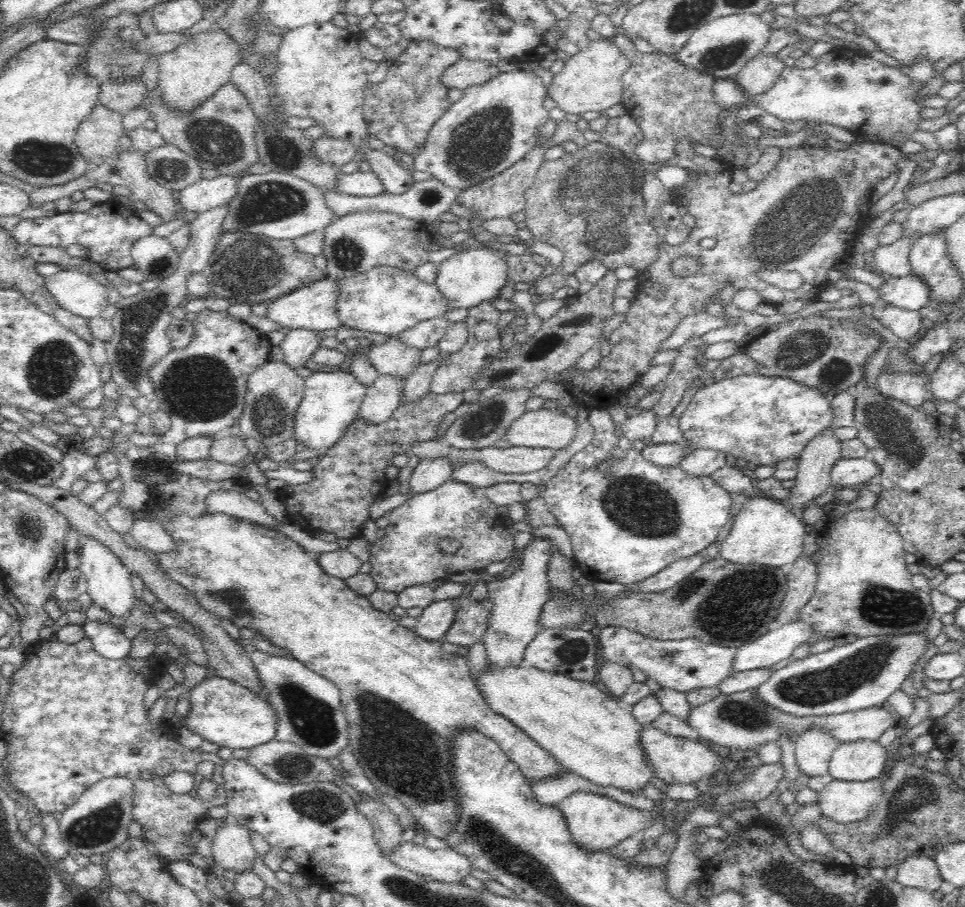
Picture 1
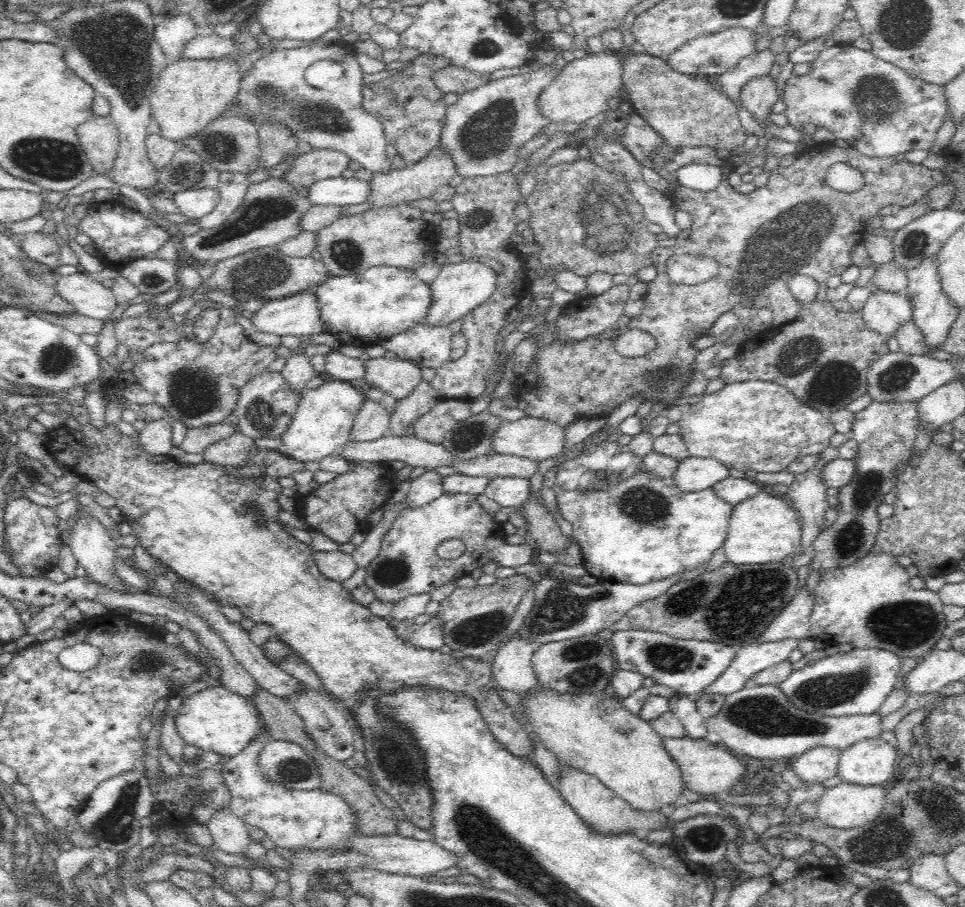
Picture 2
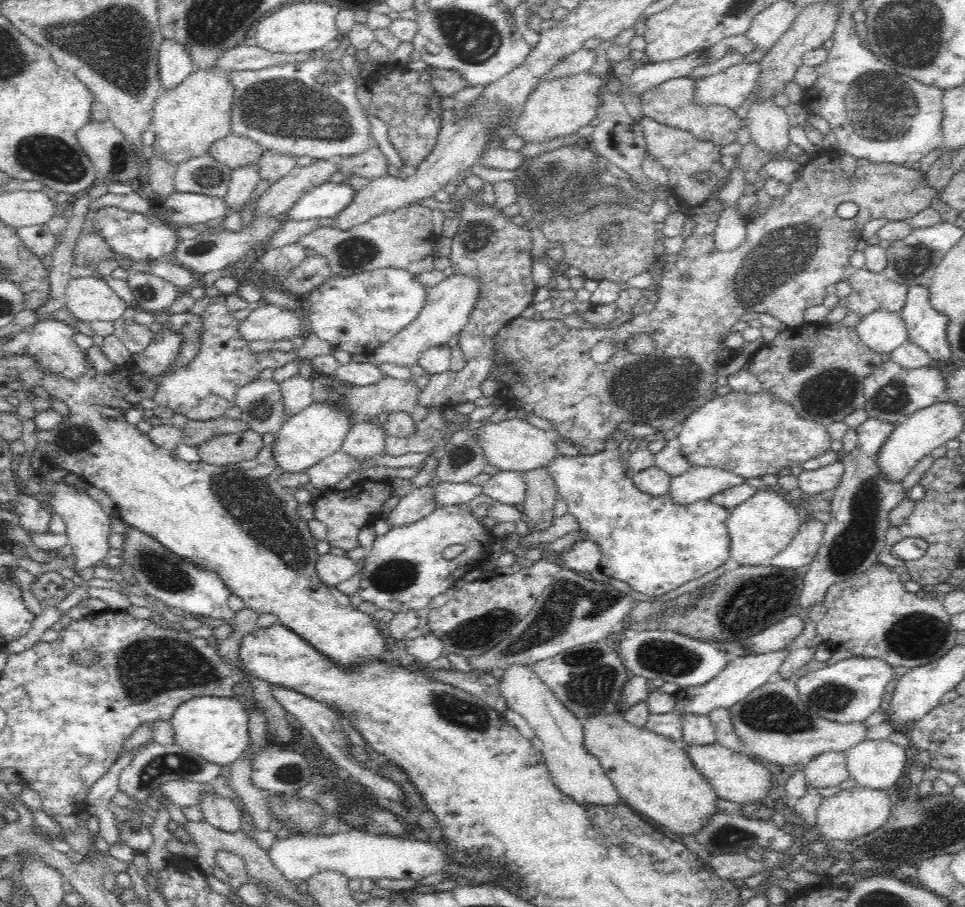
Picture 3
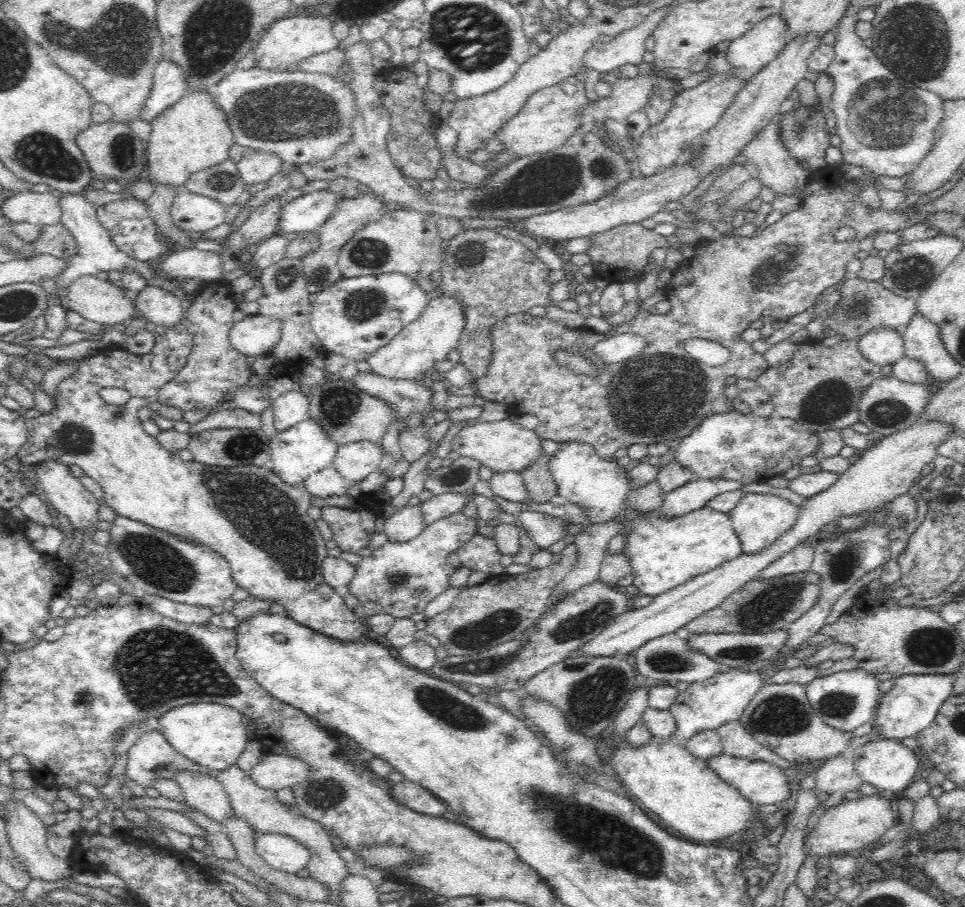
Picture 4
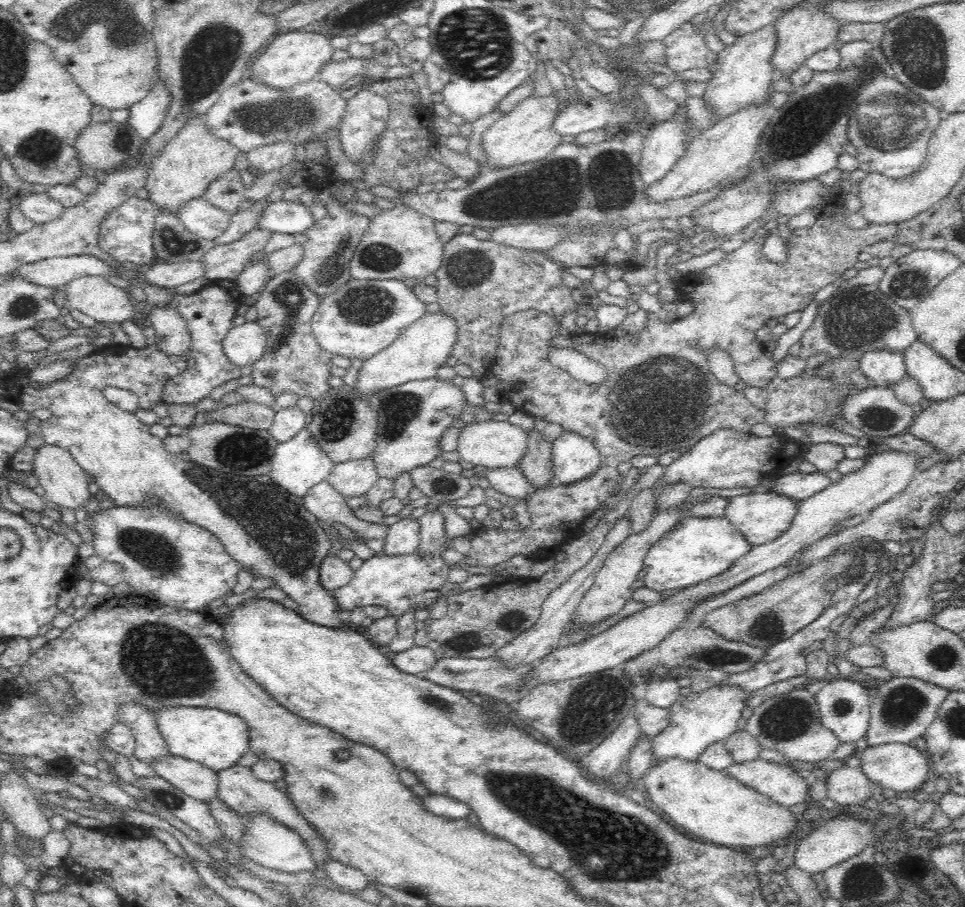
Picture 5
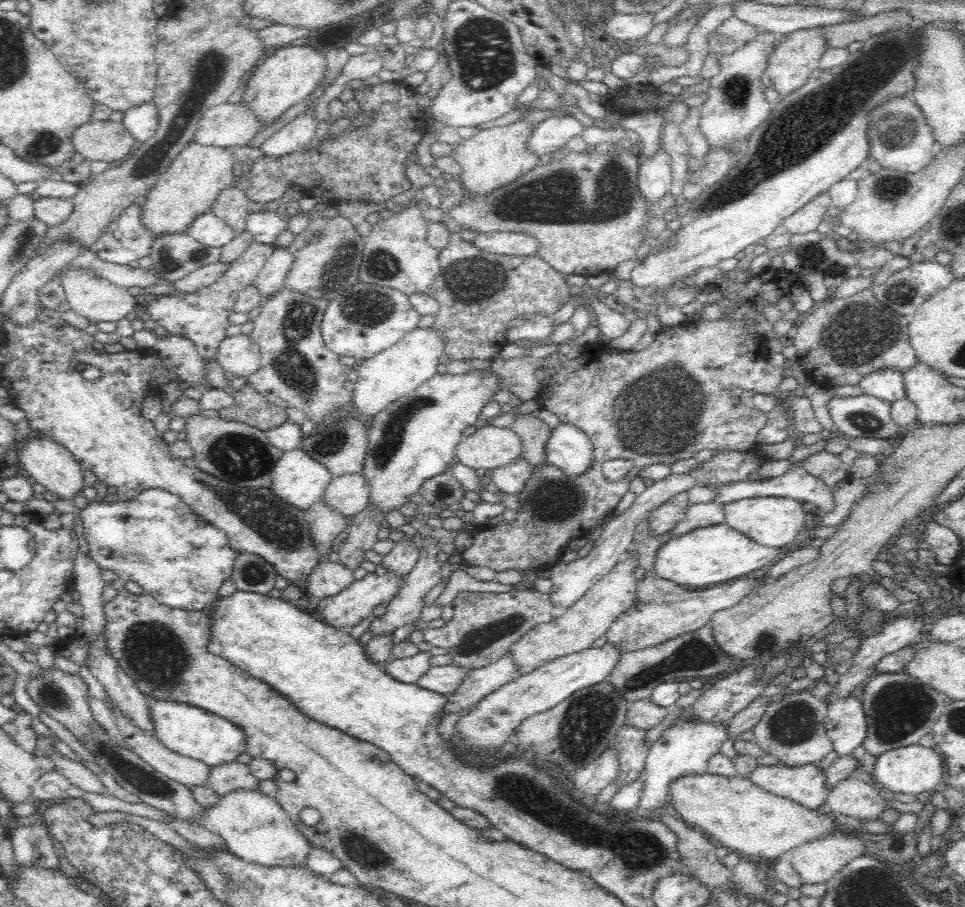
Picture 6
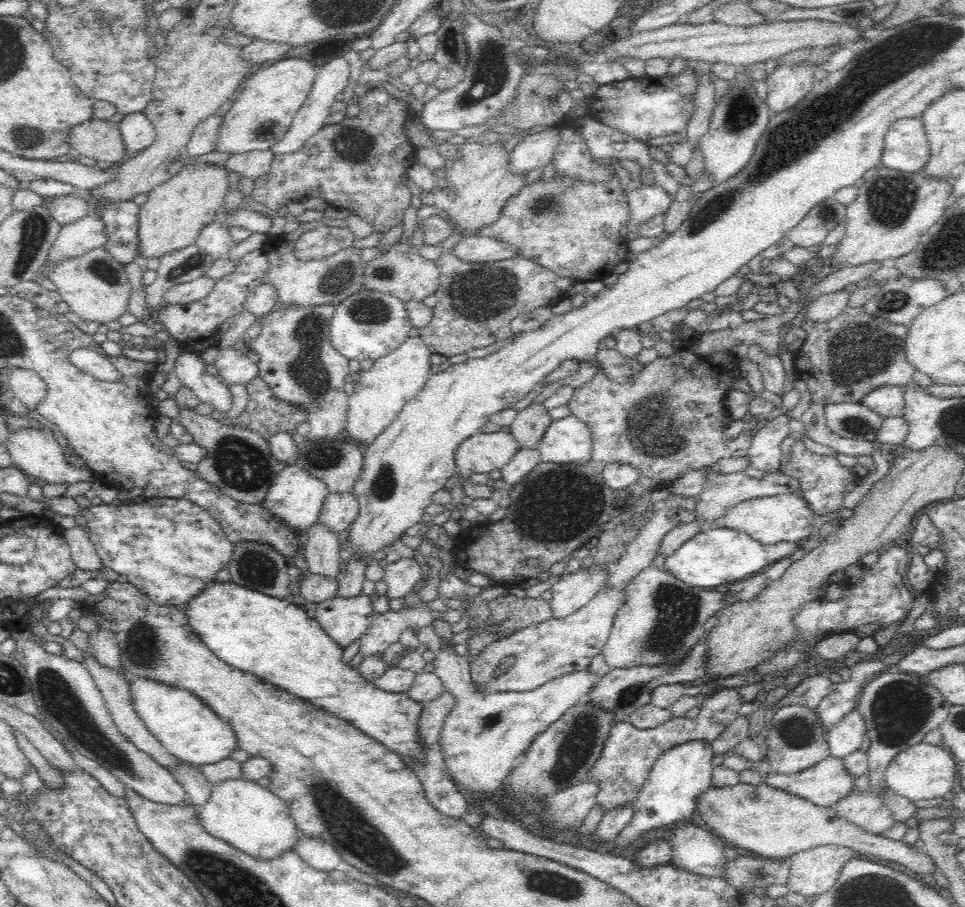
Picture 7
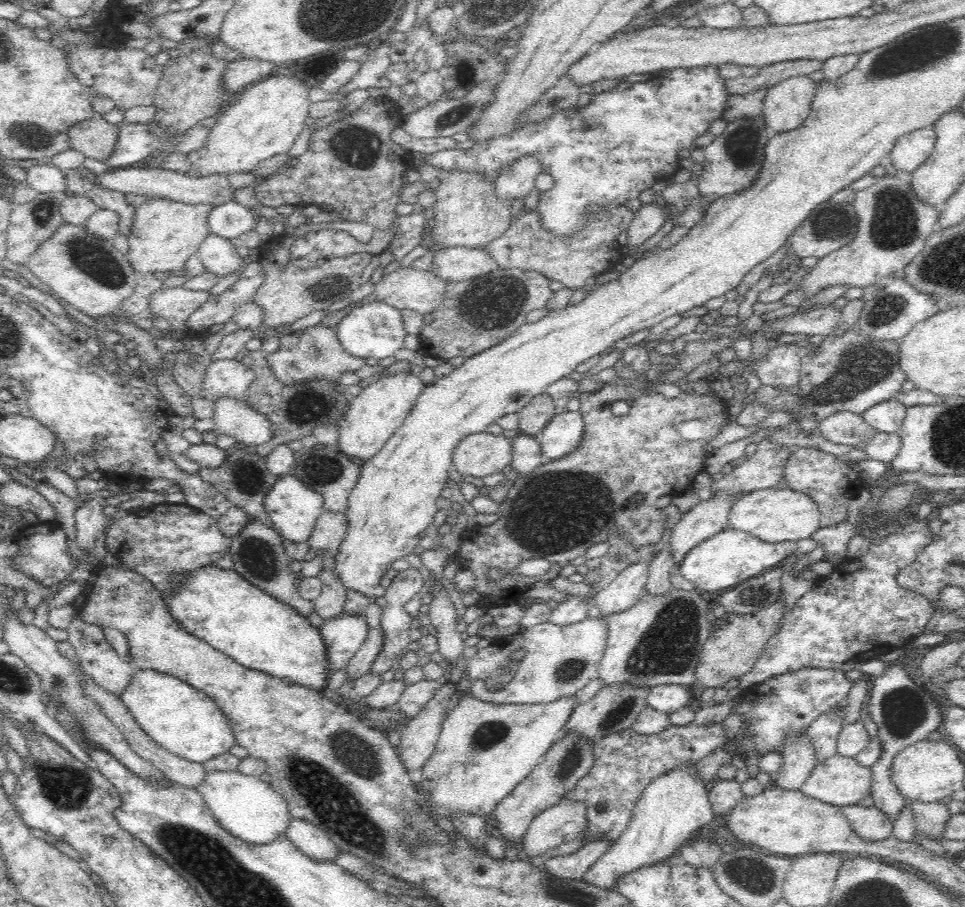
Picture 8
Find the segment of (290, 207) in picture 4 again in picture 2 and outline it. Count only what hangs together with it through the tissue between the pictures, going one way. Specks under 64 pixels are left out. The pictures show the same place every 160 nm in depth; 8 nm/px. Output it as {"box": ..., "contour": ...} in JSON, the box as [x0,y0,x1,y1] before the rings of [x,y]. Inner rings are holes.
{"box":[306,175,370,207],"contour":[[[340,175],[336,178],[315,182],[306,192],[310,207],[321,206],[352,206],[362,204],[368,196],[370,185],[355,177],[345,178]]]}

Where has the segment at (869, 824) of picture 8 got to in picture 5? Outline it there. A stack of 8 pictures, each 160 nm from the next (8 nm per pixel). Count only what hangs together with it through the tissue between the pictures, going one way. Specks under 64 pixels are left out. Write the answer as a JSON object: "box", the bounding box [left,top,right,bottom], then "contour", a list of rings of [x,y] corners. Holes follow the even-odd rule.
{"box":[827,765,877,806],"contour":[[[846,765],[827,776],[827,798],[844,806],[865,806],[877,789],[862,769]]]}

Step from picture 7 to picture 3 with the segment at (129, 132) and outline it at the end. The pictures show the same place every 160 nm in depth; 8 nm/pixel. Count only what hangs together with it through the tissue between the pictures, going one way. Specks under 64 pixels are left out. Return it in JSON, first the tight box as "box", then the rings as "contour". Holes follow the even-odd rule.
{"box":[157,40,195,91],"contour":[[[165,40],[160,48],[157,67],[160,88],[164,91],[174,90],[195,70],[184,46],[170,40]]]}

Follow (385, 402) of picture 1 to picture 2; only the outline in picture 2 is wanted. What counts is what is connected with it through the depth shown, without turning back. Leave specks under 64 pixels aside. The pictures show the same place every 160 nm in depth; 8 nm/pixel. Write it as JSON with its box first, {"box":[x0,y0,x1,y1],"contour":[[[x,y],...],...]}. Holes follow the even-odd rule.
{"box":[349,399,390,442],"contour":[[[365,399],[350,430],[349,440],[372,442],[388,435],[390,414],[372,399]]]}

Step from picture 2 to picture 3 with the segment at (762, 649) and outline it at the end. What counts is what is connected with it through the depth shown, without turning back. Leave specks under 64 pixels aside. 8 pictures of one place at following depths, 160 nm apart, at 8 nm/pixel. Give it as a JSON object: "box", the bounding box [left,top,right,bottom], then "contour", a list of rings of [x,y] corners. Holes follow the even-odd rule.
{"box":[673,650,786,718],"contour":[[[777,650],[768,654],[755,654],[736,658],[712,678],[710,682],[700,686],[684,686],[673,695],[674,710],[682,715],[702,715],[709,718],[709,714],[716,709],[730,710],[737,702],[746,698],[753,690],[770,683],[775,679],[778,669],[784,662],[786,651]]]}

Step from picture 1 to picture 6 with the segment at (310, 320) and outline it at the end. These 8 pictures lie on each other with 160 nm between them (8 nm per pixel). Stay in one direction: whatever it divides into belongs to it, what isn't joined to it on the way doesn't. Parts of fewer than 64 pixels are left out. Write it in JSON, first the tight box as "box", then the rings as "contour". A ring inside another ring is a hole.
{"box":[215,333,260,379],"contour":[[[241,333],[220,342],[215,359],[223,372],[247,379],[259,369],[260,351],[249,335]]]}

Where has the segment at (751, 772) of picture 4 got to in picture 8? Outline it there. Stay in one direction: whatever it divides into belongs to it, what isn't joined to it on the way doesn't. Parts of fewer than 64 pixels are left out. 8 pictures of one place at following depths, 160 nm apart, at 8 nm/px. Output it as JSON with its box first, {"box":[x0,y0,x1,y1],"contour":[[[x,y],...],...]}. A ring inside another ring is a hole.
{"box":[801,754,872,808],"contour":[[[836,754],[814,767],[801,791],[810,798],[843,808],[856,805],[862,798],[871,796],[872,783],[871,767],[862,766],[855,758]]]}

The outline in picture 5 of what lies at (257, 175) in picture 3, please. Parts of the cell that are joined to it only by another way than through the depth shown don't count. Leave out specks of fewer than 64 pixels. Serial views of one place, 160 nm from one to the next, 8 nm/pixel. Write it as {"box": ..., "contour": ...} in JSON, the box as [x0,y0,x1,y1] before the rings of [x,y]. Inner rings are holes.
{"box":[247,140,296,172],"contour":[[[280,140],[280,142],[272,142],[272,144],[267,144],[256,148],[247,153],[249,168],[257,168],[259,172],[268,172],[281,166],[286,166],[295,157],[296,144],[290,142],[289,140]]]}

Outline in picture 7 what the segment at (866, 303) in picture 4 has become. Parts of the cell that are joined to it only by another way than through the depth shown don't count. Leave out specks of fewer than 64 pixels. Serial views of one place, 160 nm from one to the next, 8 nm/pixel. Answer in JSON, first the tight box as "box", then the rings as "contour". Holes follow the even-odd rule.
{"box":[794,305,915,408],"contour":[[[849,305],[830,322],[820,324],[803,321],[801,326],[808,332],[808,339],[803,342],[802,348],[794,356],[794,364],[796,374],[807,384],[811,403],[822,405],[824,408],[841,402],[860,404],[874,389],[889,386],[904,388],[910,383],[915,370],[906,361],[904,352],[907,327],[874,319],[866,315],[862,307],[851,308]]]}

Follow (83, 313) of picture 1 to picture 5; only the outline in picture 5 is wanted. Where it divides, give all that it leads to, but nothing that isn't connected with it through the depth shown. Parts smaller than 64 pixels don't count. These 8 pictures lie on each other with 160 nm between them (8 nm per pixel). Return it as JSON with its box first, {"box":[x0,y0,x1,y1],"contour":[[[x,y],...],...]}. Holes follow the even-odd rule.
{"box":[64,276,136,327],"contour":[[[100,276],[73,279],[64,286],[67,304],[94,318],[96,322],[118,327],[120,322],[136,316],[136,303],[130,293]]]}

